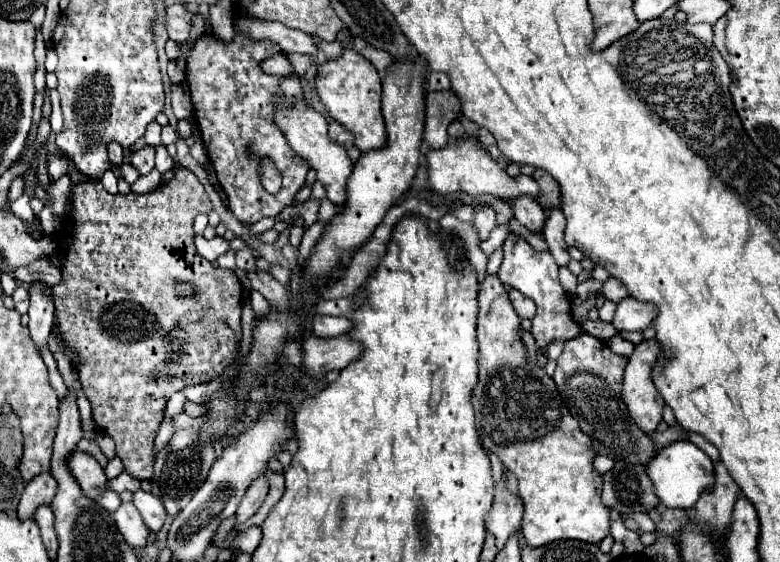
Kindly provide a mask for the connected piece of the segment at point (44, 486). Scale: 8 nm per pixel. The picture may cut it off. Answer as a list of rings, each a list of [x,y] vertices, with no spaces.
[[[50,472],[46,474],[38,474],[36,478],[32,478],[24,492],[22,492],[22,498],[20,498],[20,504],[18,504],[18,518],[20,520],[26,520],[26,518],[32,518],[34,516],[34,510],[46,502],[50,504],[52,498],[56,494],[56,480]]]

